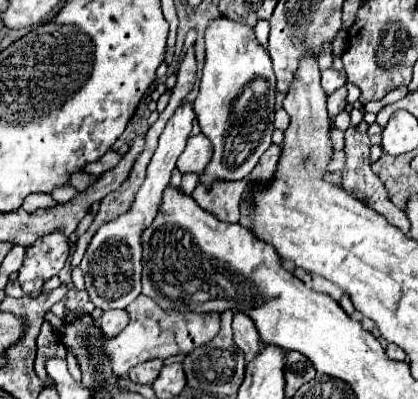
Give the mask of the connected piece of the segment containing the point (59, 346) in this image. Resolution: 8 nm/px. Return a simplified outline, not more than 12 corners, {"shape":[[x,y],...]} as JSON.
{"shape":[[48,322],[36,338],[36,374],[46,382],[46,358],[66,358],[66,346]]}

